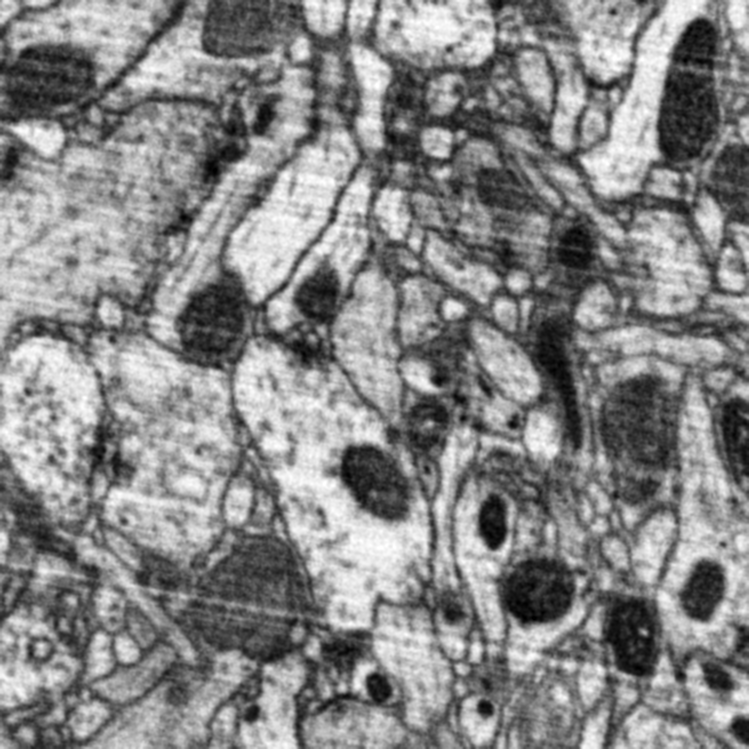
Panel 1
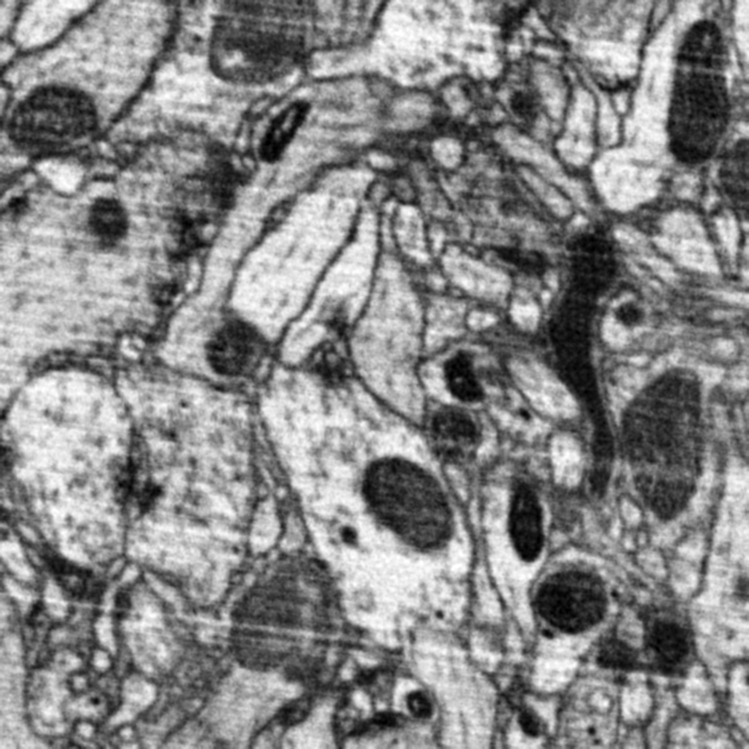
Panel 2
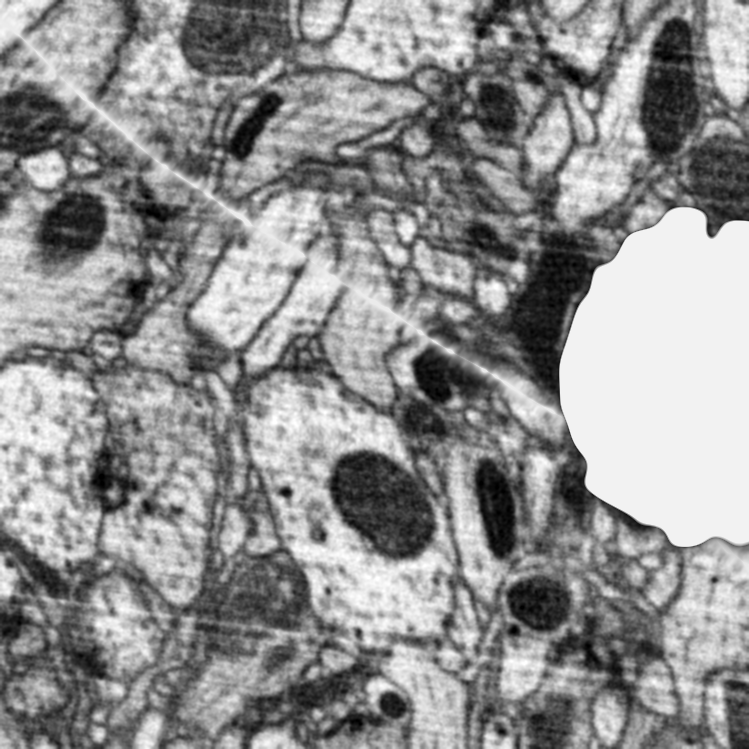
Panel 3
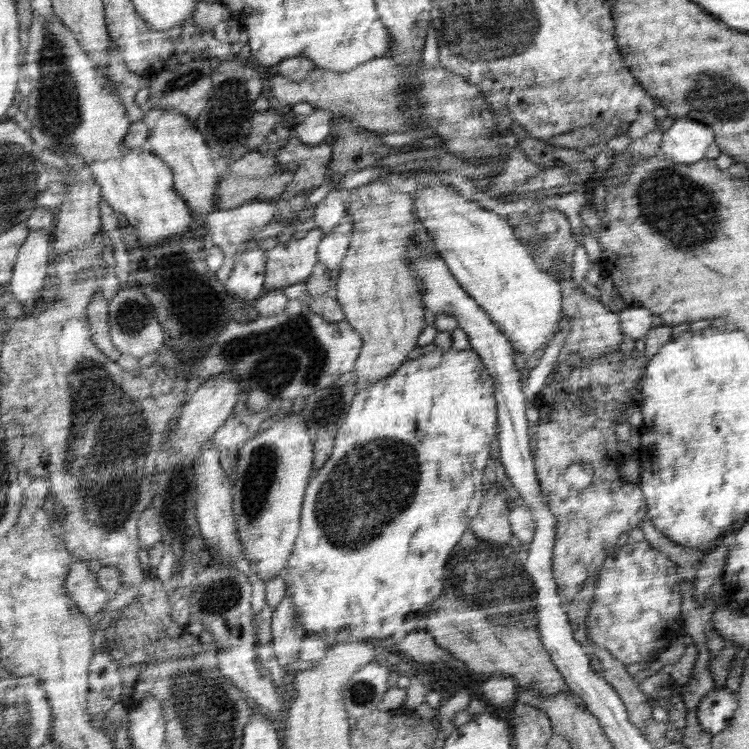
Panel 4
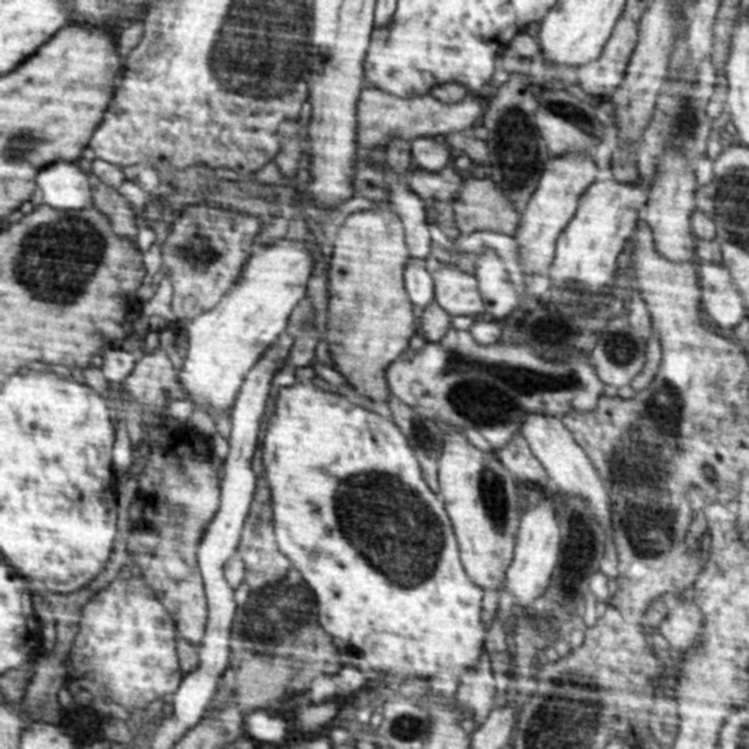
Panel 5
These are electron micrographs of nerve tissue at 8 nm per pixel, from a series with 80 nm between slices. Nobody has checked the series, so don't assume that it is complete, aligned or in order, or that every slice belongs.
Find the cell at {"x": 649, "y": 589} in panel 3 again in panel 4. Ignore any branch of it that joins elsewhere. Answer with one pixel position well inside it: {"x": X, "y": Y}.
{"x": 81, "y": 586}

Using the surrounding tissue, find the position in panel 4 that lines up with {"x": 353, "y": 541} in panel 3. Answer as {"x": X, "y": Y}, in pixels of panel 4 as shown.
{"x": 398, "y": 526}

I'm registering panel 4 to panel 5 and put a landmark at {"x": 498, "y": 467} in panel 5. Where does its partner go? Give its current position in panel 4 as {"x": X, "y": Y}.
{"x": 256, "y": 438}

